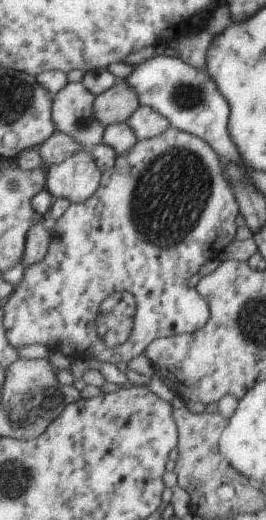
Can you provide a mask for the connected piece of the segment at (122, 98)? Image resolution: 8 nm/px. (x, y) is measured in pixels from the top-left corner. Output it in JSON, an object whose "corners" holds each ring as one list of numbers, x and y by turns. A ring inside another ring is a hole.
{"corners":[[118,79,109,90,94,98,92,111,107,128,112,124,127,123,139,105,137,95,126,86,124,80]]}

